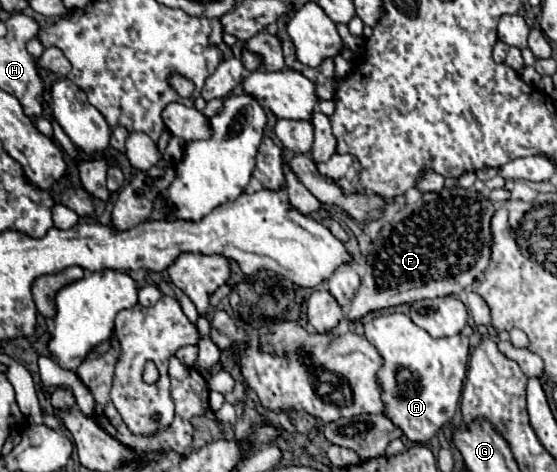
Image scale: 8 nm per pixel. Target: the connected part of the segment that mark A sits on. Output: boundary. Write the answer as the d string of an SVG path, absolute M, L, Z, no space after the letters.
M380 313L364 323L364 337L378 349L384 365L376 373L384 415L412 443L428 443L456 413L470 347L468 337L452 335L434 339L404 313Z

